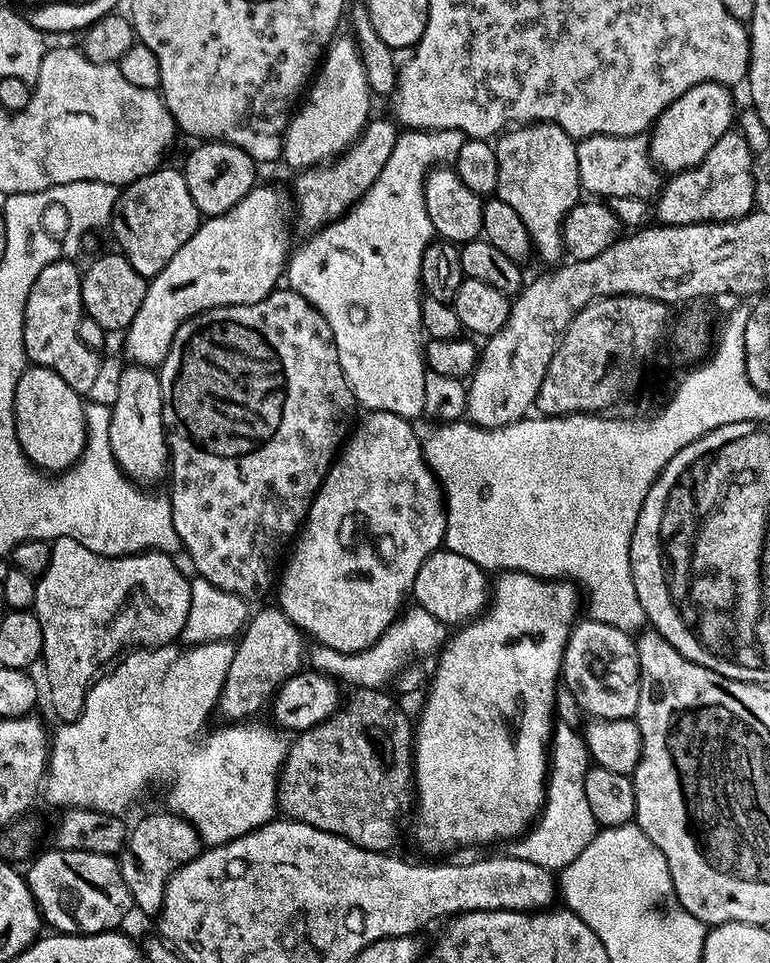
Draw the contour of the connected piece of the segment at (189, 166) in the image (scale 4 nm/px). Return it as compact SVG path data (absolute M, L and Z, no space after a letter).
M200 142L195 146L197 148L189 154L188 161L182 164L186 186L190 186L190 198L194 198L194 206L198 206L201 217L226 214L226 210L246 198L250 189L257 187L258 164L250 154L233 144Z

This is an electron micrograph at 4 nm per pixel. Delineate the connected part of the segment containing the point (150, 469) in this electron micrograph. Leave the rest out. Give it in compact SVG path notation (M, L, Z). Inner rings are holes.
M129 363L128 369L120 376L120 381L116 384L116 401L111 401L112 417L110 418L110 448L114 450L114 458L118 462L118 466L124 471L125 476L137 486L152 486L148 484L156 484L160 479L167 477L170 472L170 457L168 455L168 436L164 432L164 415L162 415L162 382L160 381L160 373L156 368L144 368L141 364Z

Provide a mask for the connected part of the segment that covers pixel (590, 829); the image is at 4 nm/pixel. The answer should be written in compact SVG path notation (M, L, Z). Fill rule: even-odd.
M557 723L553 727L550 741L550 767L544 807L531 827L511 845L511 855L549 870L562 870L570 866L570 862L574 862L574 858L578 858L586 846L590 846L598 825L590 810L590 802L586 802L584 779L589 767L588 744L583 735L579 731L575 732L568 724Z

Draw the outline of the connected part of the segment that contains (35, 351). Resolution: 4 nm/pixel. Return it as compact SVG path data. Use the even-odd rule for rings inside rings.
M71 259L50 262L34 278L30 294L26 298L22 342L24 354L29 365L49 368L70 386L70 390L87 394L100 380L100 360L97 349L86 346L78 338L80 317L84 315L82 302L81 269L75 268Z

